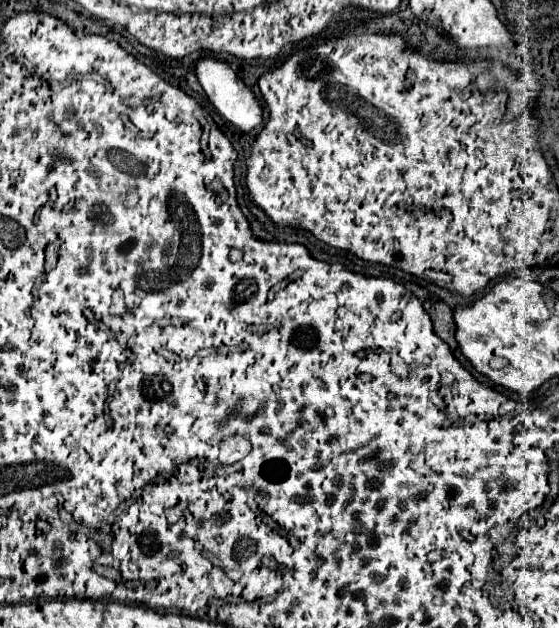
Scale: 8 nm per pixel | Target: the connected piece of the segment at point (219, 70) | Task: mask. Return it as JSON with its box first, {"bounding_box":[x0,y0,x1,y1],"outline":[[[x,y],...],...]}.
{"bounding_box":[195,58,263,132],"outline":[[[203,58],[203,60],[197,62],[195,70],[197,70],[197,78],[199,78],[203,90],[207,92],[211,104],[217,108],[217,112],[225,120],[229,120],[231,124],[235,124],[243,132],[251,132],[253,128],[257,128],[263,122],[263,104],[261,104],[261,100],[227,64],[219,62],[219,60],[213,60],[213,58]]]}

